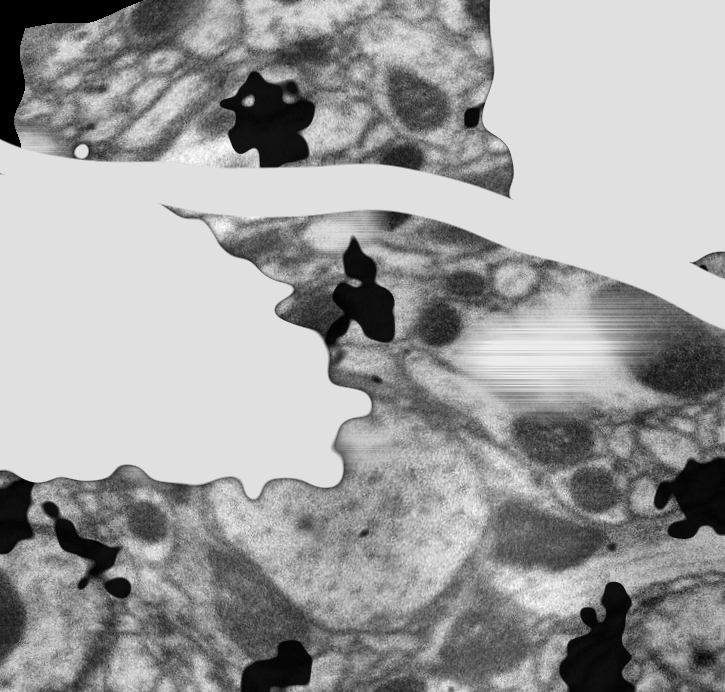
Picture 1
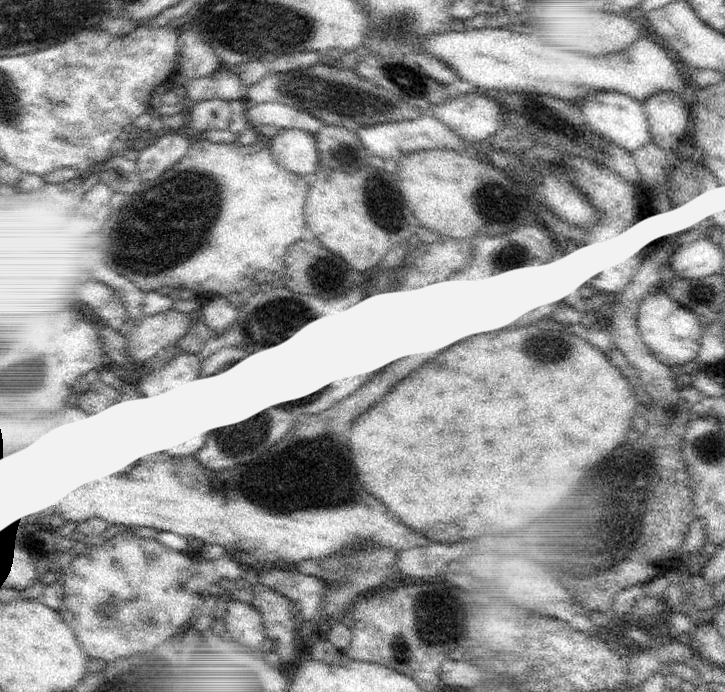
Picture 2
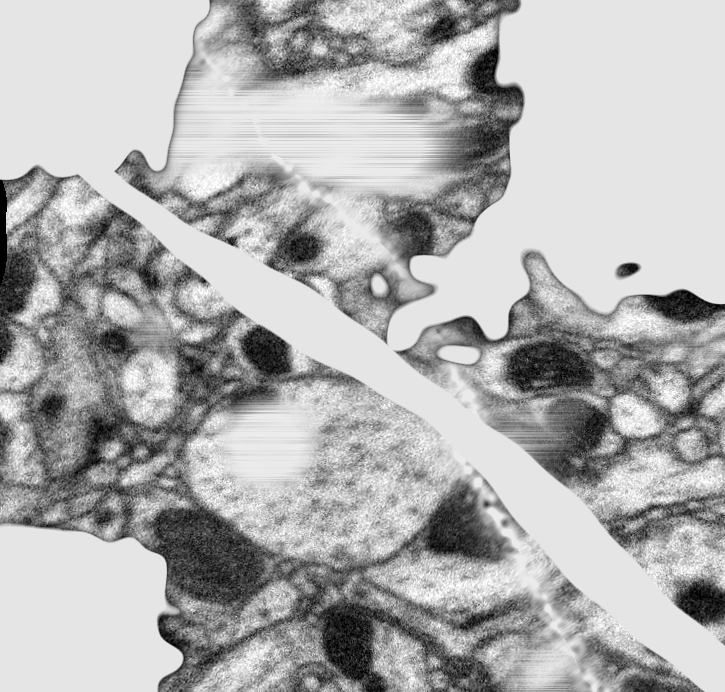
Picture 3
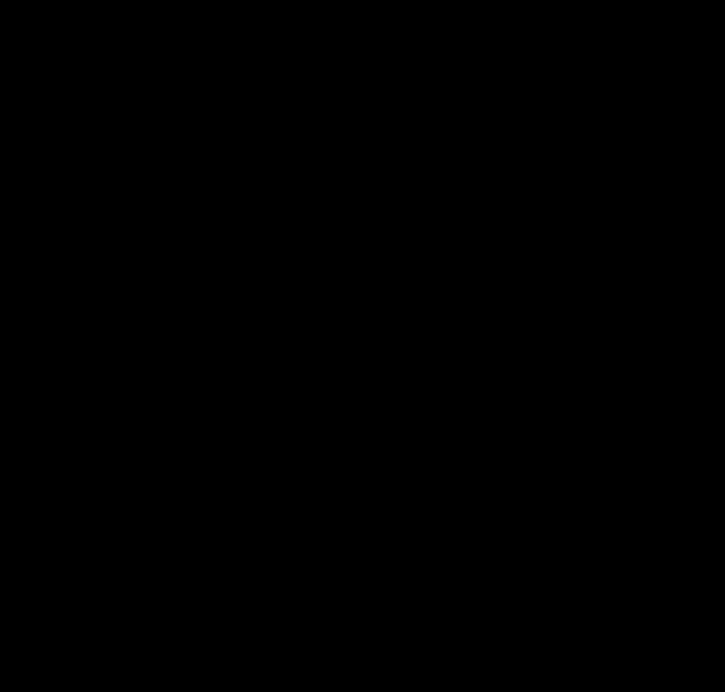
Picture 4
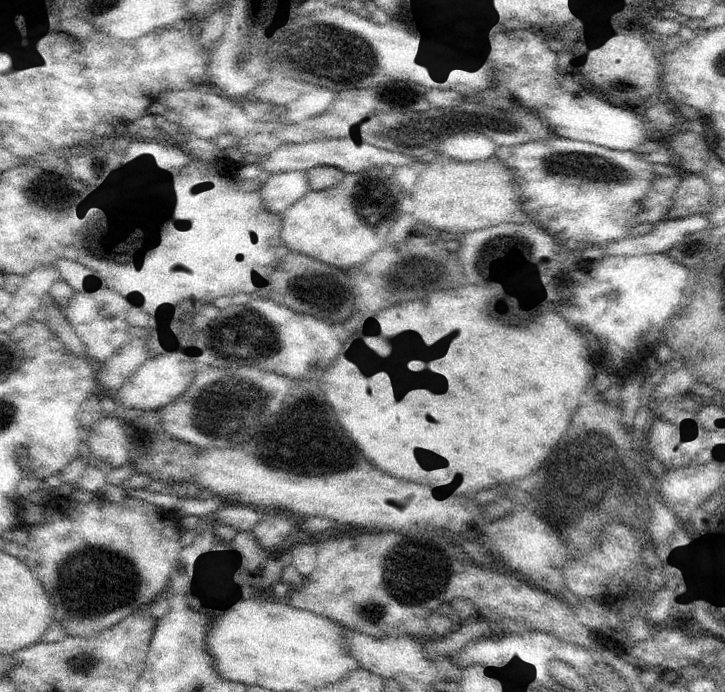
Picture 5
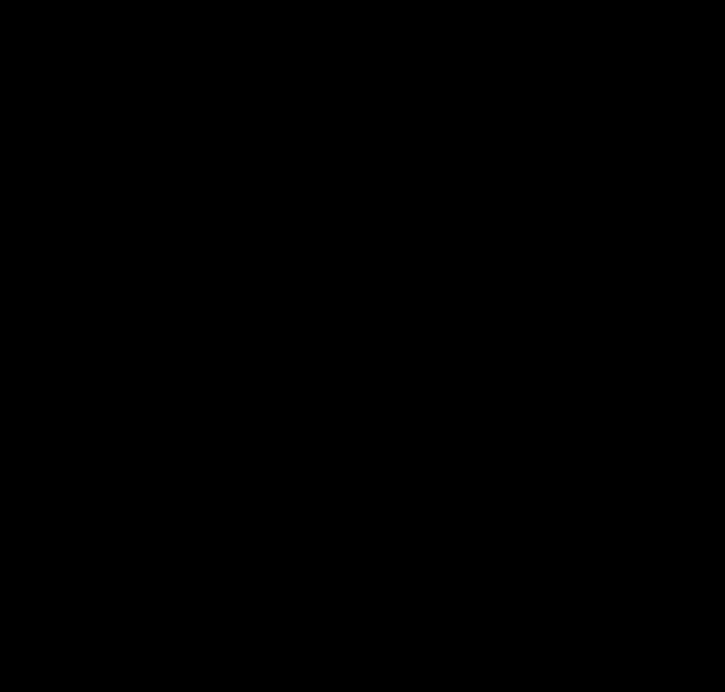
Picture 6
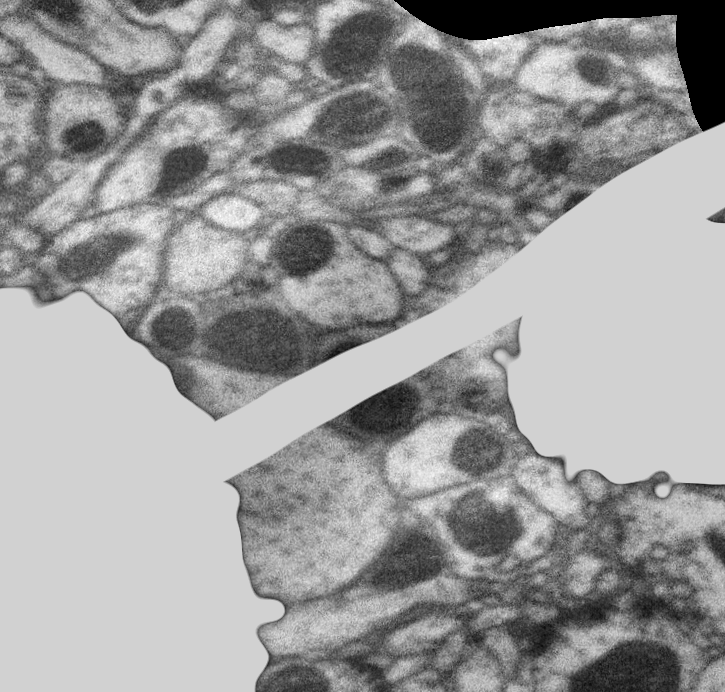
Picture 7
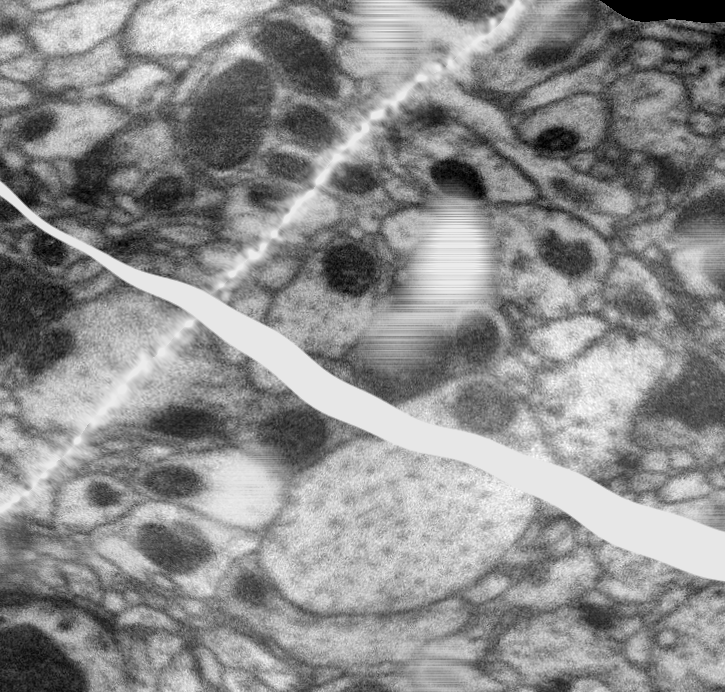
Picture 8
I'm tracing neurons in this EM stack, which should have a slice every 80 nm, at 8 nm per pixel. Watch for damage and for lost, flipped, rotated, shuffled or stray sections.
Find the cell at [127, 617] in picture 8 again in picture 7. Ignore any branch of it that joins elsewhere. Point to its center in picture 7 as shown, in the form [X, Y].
[492, 616]

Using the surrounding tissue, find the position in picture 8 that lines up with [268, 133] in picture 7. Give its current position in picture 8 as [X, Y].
[375, 154]

